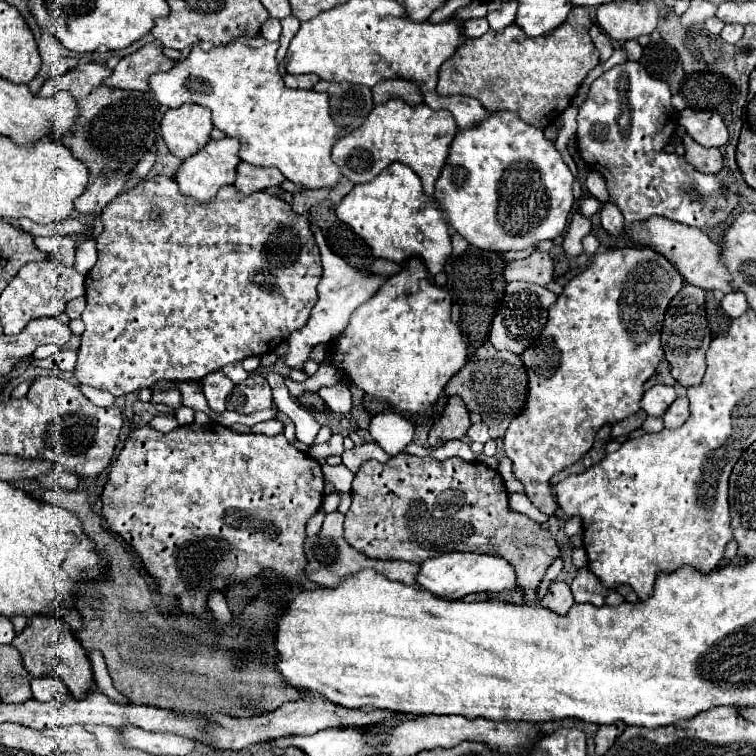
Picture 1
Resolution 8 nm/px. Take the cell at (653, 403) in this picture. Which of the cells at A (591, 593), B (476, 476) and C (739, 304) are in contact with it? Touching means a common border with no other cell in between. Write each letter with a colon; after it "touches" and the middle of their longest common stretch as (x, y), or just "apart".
A: apart
B: apart
C: apart

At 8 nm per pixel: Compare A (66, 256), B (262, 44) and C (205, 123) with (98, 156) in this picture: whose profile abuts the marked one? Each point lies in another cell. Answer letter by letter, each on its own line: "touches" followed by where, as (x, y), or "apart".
A: apart
B: touches (156, 99)
C: touches (160, 122)

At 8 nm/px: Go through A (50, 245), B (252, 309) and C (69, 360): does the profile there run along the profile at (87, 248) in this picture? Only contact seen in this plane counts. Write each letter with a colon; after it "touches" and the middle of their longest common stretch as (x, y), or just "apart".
A: apart
B: touches (96, 258)
C: apart

